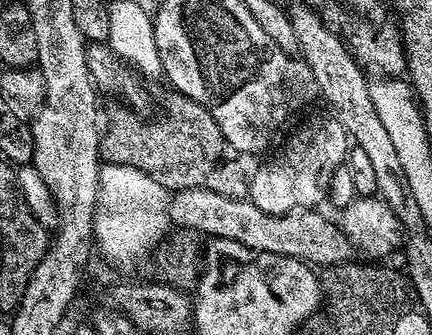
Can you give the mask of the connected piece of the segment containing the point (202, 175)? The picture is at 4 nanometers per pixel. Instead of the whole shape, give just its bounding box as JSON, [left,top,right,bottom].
[100,93,249,198]

